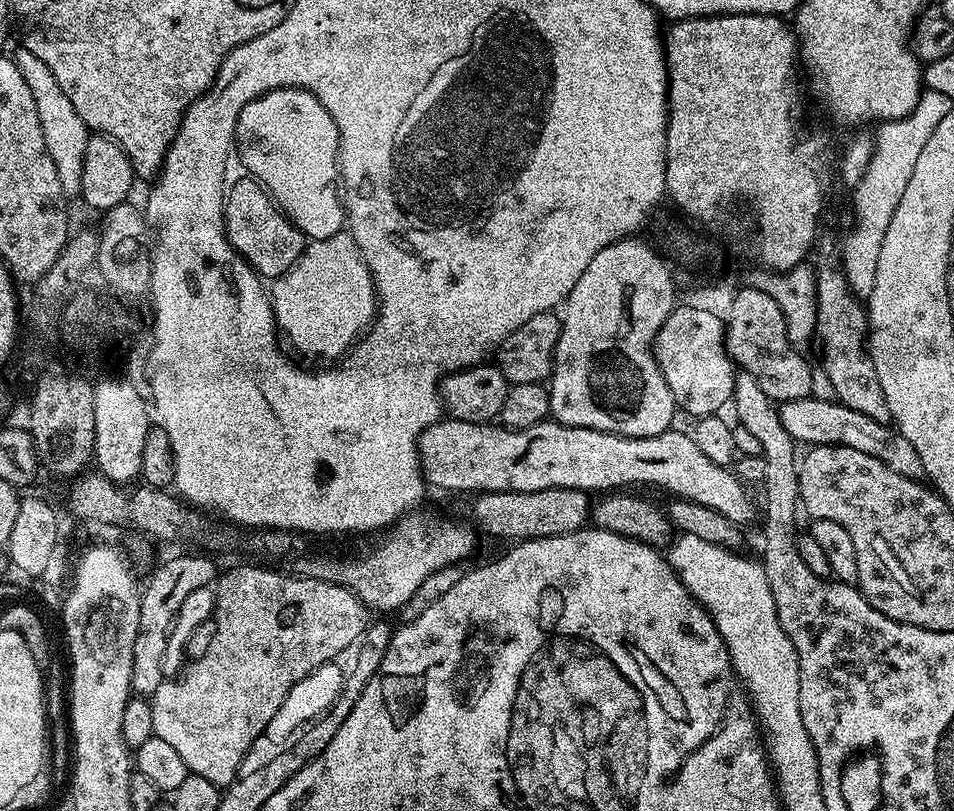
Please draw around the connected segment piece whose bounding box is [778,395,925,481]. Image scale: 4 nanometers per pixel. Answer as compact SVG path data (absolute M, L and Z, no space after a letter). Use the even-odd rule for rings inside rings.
M810 395L797 400L786 400L779 405L780 421L786 428L786 434L800 446L815 446L818 444L841 444L854 450L862 450L862 454L870 454L892 470L898 470L911 480L925 479L922 458L918 458L918 450L910 446L910 438L906 438L895 427L887 428L883 419L862 414L858 410L850 410L850 406L841 404L836 398L819 400Z

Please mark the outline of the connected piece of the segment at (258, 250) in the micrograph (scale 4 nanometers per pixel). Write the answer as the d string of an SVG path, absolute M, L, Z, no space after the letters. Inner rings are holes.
M241 176L229 187L225 197L225 232L232 248L251 264L252 268L266 280L280 277L294 264L307 244L303 232L279 209L259 181Z

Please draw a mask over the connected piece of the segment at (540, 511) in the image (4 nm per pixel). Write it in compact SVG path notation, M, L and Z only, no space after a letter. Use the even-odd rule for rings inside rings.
M547 488L537 492L481 492L472 504L475 527L507 542L537 540L577 532L590 520L590 496L577 488Z

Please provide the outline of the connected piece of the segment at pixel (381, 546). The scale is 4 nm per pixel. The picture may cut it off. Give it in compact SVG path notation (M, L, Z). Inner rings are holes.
M420 511L404 513L384 532L385 536L365 556L356 556L353 560L339 560L336 556L312 556L309 560L298 561L295 571L313 580L330 580L333 584L341 584L343 588L351 590L369 609L377 608L380 614L388 614L384 612L390 611L393 613L415 594L419 584L430 574L442 570L443 567L459 565L476 548L477 533L471 527L468 529L466 525L459 524L456 520L443 520L432 512Z

